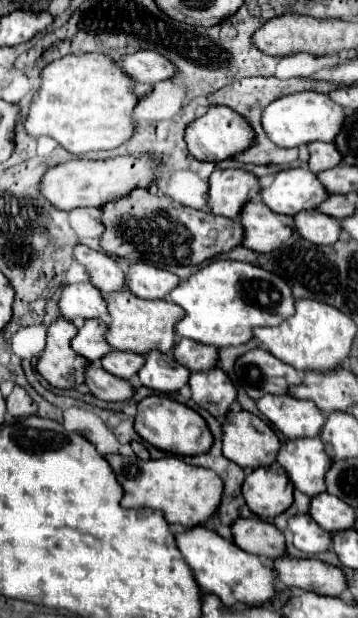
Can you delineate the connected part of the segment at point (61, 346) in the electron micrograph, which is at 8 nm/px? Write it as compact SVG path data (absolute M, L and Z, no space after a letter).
M56 319L50 327L48 327L48 343L46 343L46 349L42 351L40 359L38 359L38 373L52 385L52 387L58 387L58 389L74 389L78 385L84 383L86 379L86 367L90 365L90 361L86 361L84 357L80 357L72 347L70 347L70 341L72 337L76 335L76 327L66 321L66 319Z

